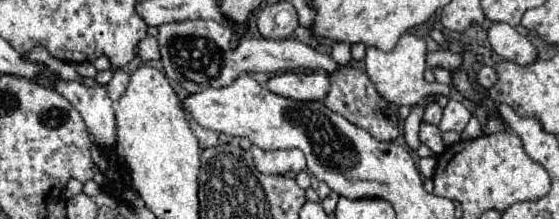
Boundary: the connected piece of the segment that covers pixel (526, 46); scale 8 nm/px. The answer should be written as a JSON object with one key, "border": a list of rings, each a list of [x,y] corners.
{"border":[[[493,23],[489,27],[489,43],[497,55],[517,65],[525,67],[537,61],[537,47],[529,41],[529,37],[517,33],[515,27],[507,23]]]}

